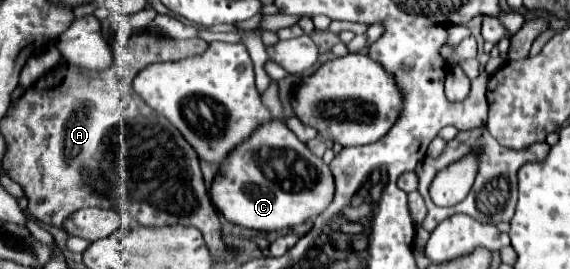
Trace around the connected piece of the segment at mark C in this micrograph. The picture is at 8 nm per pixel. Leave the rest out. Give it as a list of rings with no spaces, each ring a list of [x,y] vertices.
[[[281,119],[267,121],[267,125],[261,125],[251,137],[247,137],[247,141],[237,145],[229,153],[229,157],[221,161],[219,173],[215,175],[209,191],[213,205],[227,221],[259,231],[295,227],[307,219],[315,219],[331,203],[333,193],[335,193],[335,183],[329,165],[325,165],[323,159],[315,157],[309,151],[309,147],[303,145],[287,127],[287,123]]]

